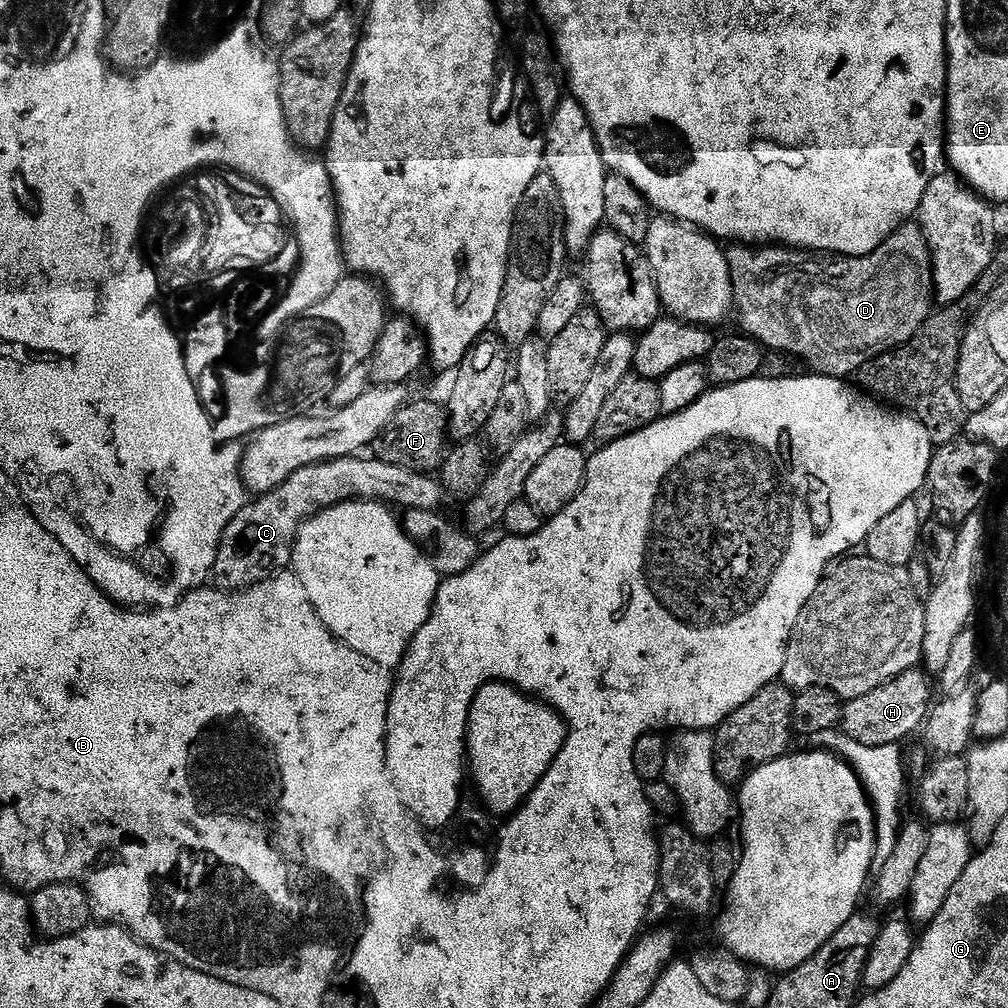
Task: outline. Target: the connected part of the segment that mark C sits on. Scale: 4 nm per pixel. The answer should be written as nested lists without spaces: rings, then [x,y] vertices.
[[[357,454],[308,465],[295,471],[274,491],[249,501],[231,519],[219,543],[215,556],[212,582],[223,592],[238,592],[287,569],[291,565],[293,546],[305,520],[311,520],[335,504],[349,498],[375,500],[389,506],[401,504],[401,509],[437,511],[446,500],[446,493],[437,477],[427,472],[413,472],[411,468],[394,466],[375,458],[363,460]]]

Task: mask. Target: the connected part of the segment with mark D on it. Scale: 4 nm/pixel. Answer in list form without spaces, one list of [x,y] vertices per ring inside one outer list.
[[[909,222],[894,230],[870,254],[865,256],[837,256],[829,255],[827,258],[818,258],[815,252],[793,250],[786,246],[732,246],[727,249],[730,278],[732,279],[732,303],[734,305],[735,319],[740,319],[740,324],[745,333],[756,340],[765,349],[773,348],[776,352],[785,352],[788,356],[797,356],[809,364],[813,373],[822,376],[834,376],[837,378],[851,377],[866,362],[878,358],[883,352],[893,352],[901,348],[921,326],[927,322],[928,317],[934,311],[934,289],[932,287],[932,262],[928,254],[928,247],[924,242],[924,235],[919,224]]]

